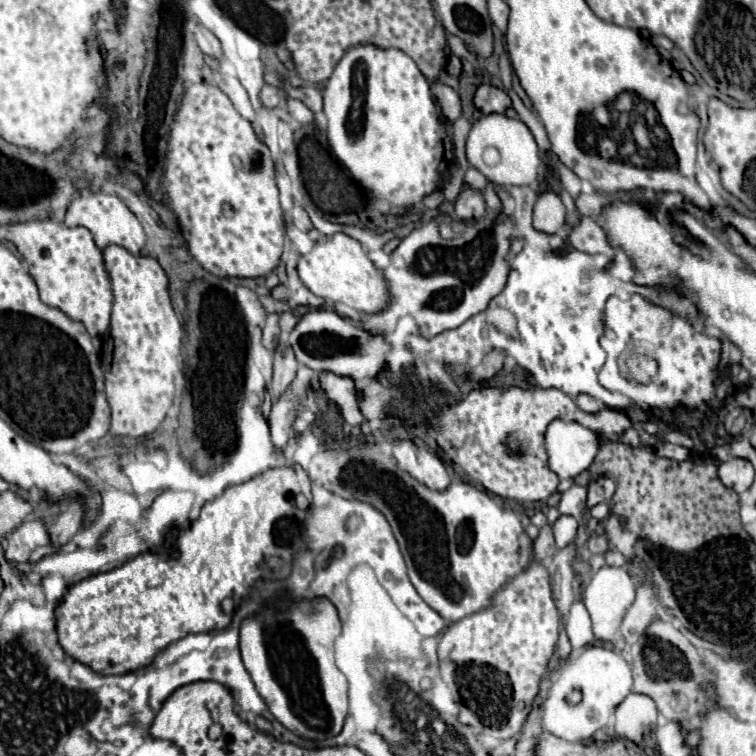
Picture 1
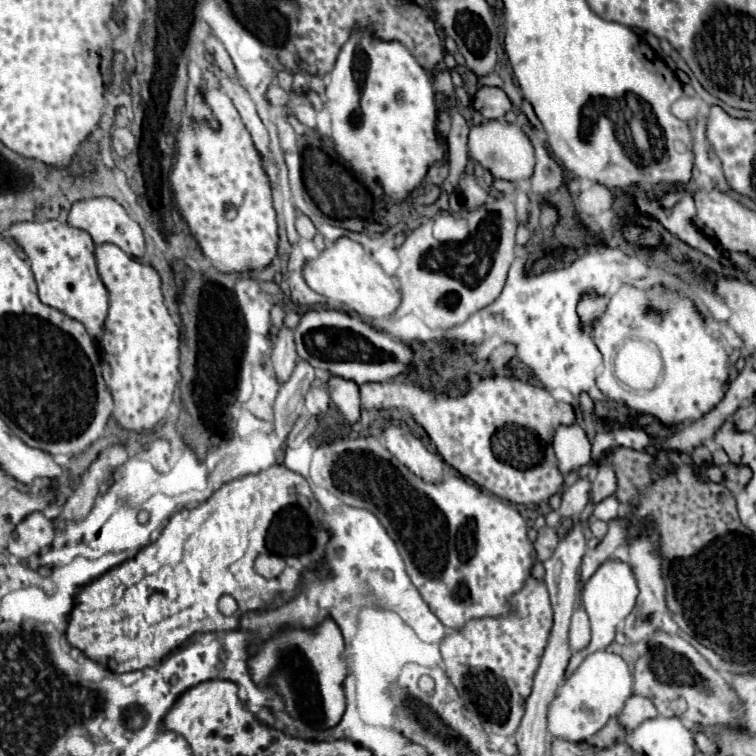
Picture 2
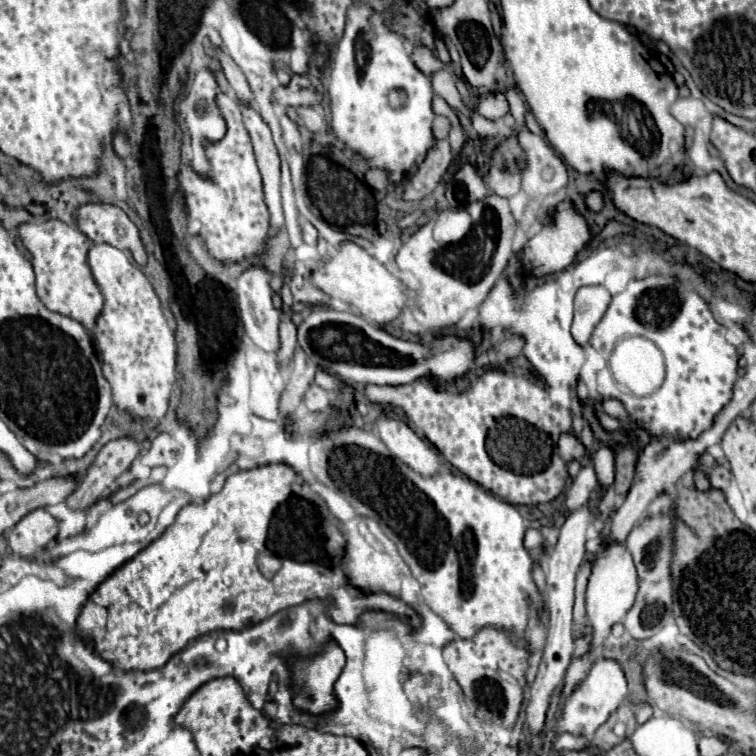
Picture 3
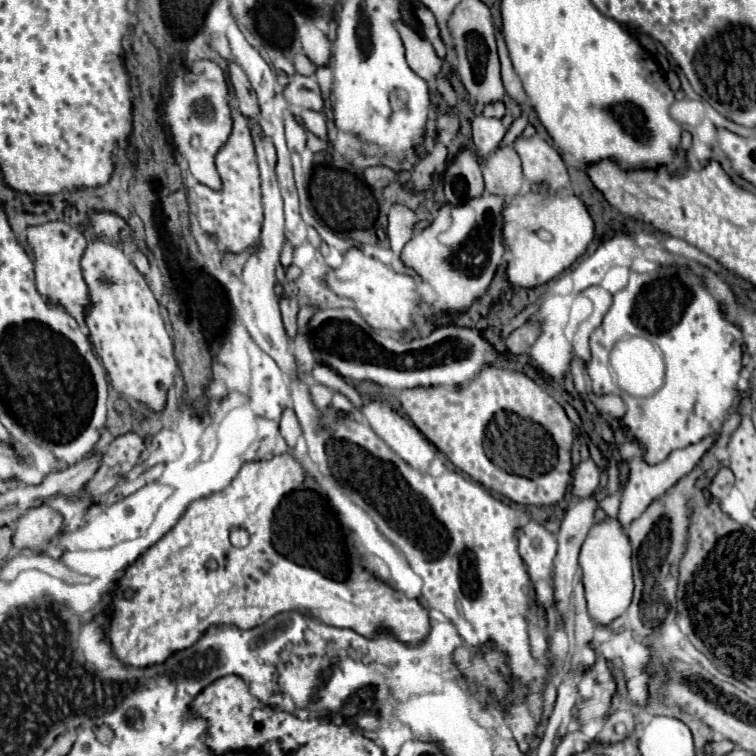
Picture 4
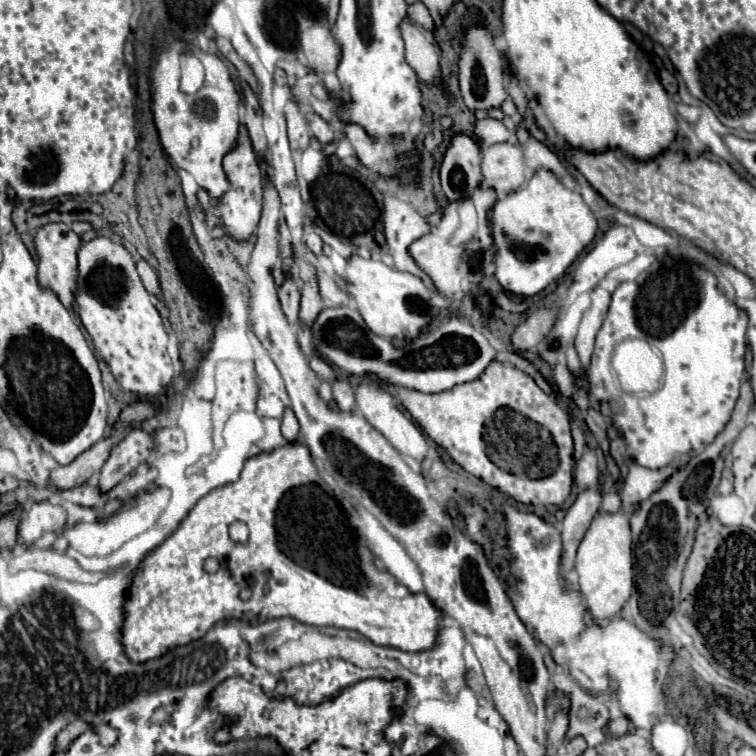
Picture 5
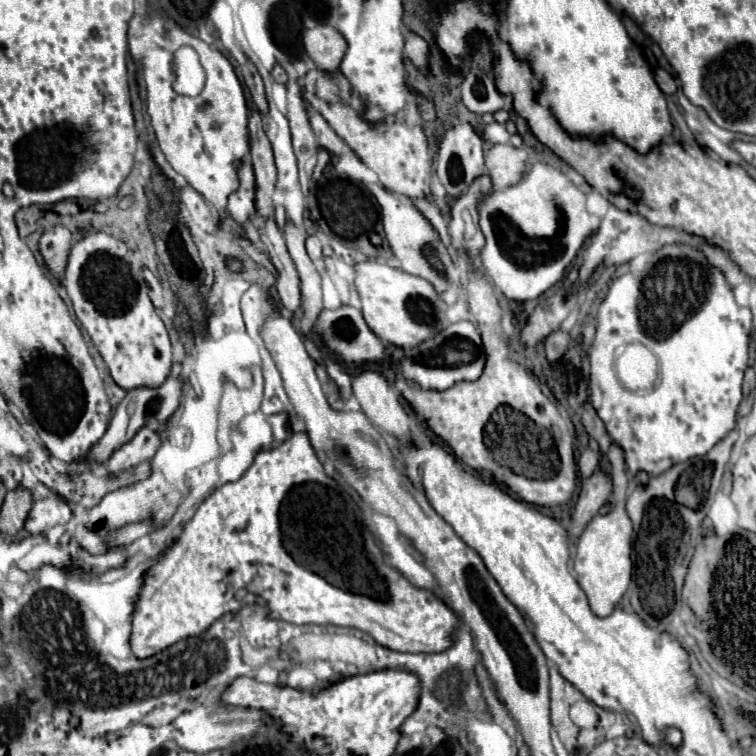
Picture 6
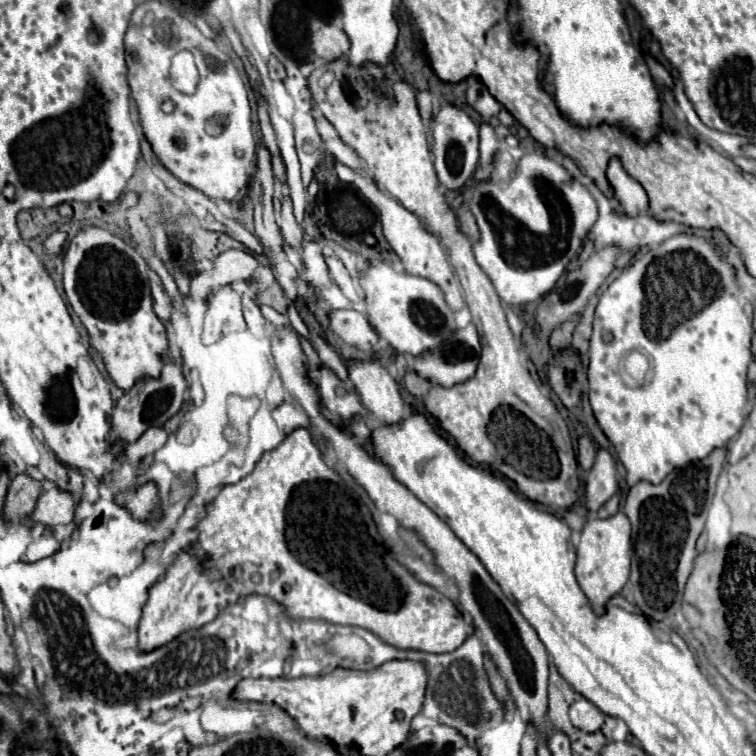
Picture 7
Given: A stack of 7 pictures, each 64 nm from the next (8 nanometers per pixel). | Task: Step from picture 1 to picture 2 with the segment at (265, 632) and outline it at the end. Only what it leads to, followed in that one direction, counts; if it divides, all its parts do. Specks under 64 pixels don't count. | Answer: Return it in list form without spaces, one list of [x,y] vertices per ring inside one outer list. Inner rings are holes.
[[[334,620],[322,622],[312,632],[284,630],[278,636],[270,638],[262,646],[262,650],[254,658],[250,658],[250,674],[260,686],[264,686],[266,680],[272,680],[278,686],[278,692],[284,696],[286,710],[290,716],[310,722],[310,726],[316,730],[328,730],[340,722],[344,708],[346,708],[346,698],[344,698],[344,690],[342,690],[342,680],[346,678],[346,664],[342,660],[342,652],[344,652],[344,638],[342,638],[338,626],[334,624]]]

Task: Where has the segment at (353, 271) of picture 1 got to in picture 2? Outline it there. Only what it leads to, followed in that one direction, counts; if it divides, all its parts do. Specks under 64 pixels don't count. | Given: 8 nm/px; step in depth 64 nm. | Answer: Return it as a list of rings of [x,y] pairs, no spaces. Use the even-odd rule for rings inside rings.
[[[340,238],[328,244],[326,250],[320,252],[316,260],[310,260],[304,266],[304,280],[314,292],[326,296],[328,300],[338,300],[372,320],[394,314],[402,300],[396,278],[388,276],[382,270],[382,266],[374,262],[372,256],[358,242],[350,238]]]

